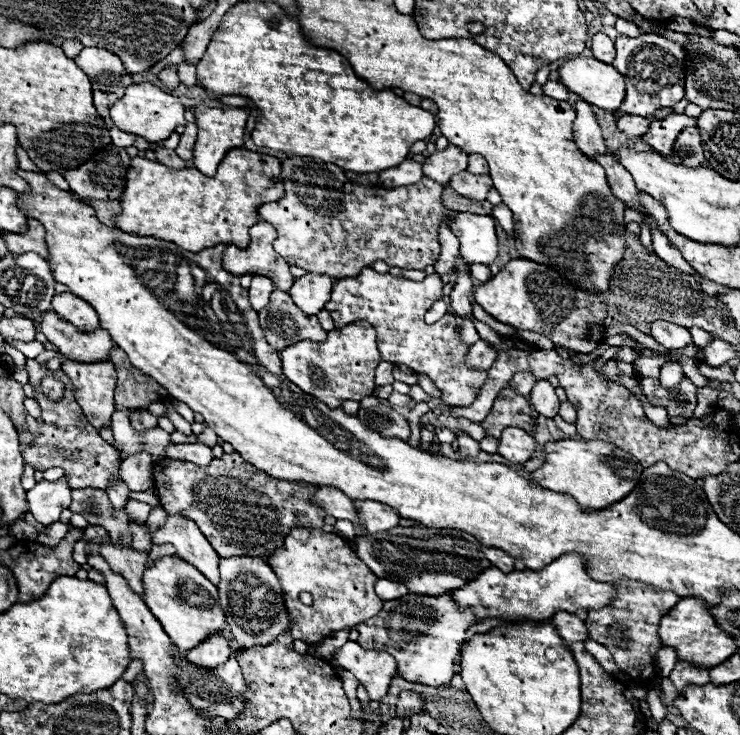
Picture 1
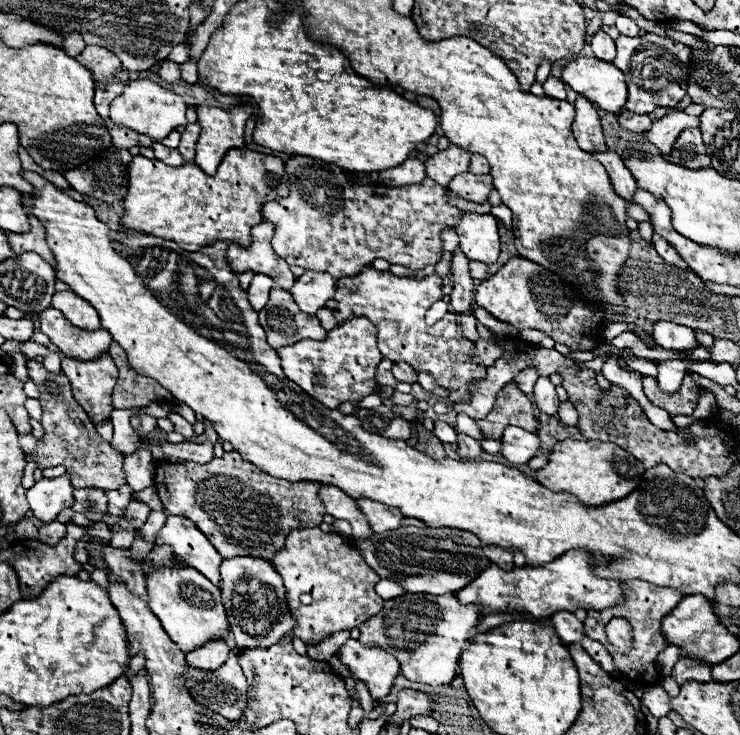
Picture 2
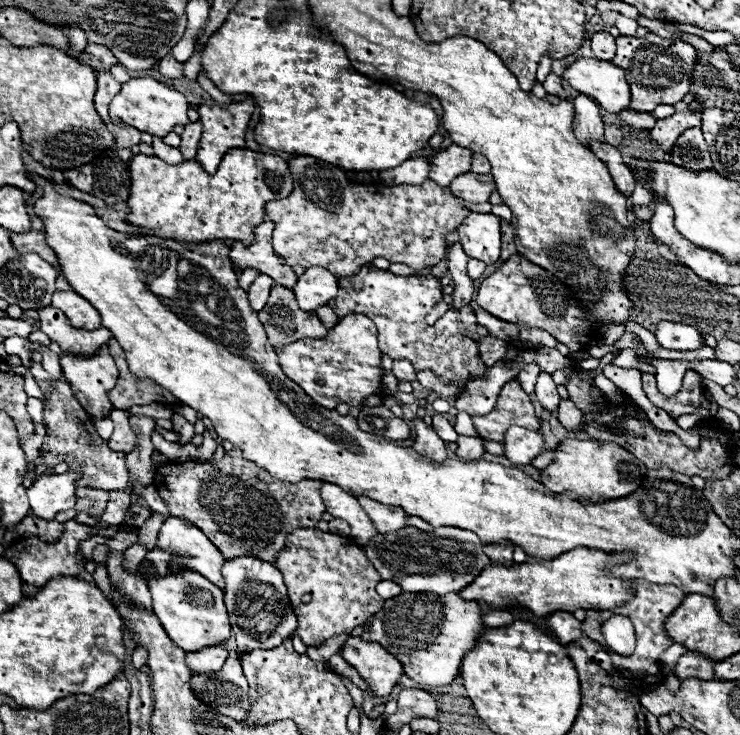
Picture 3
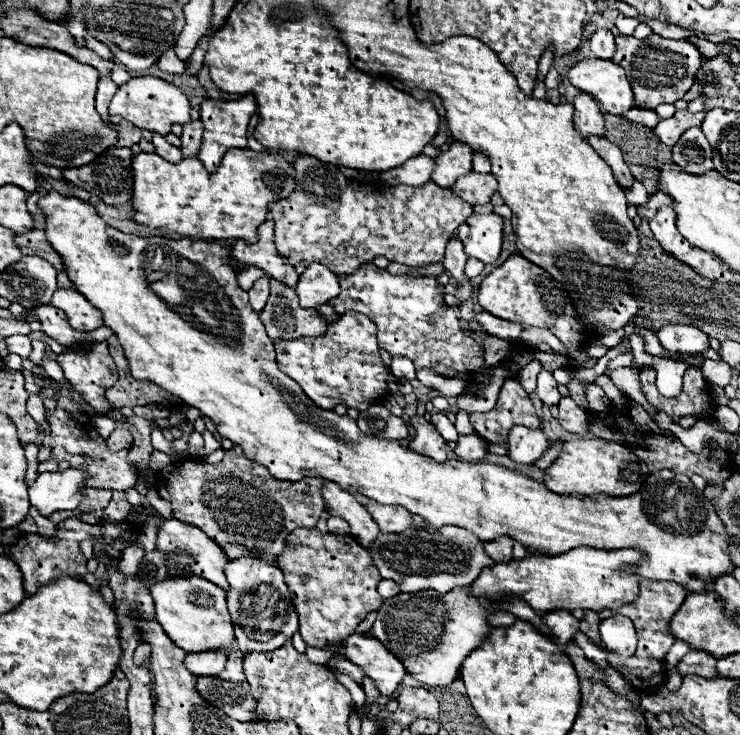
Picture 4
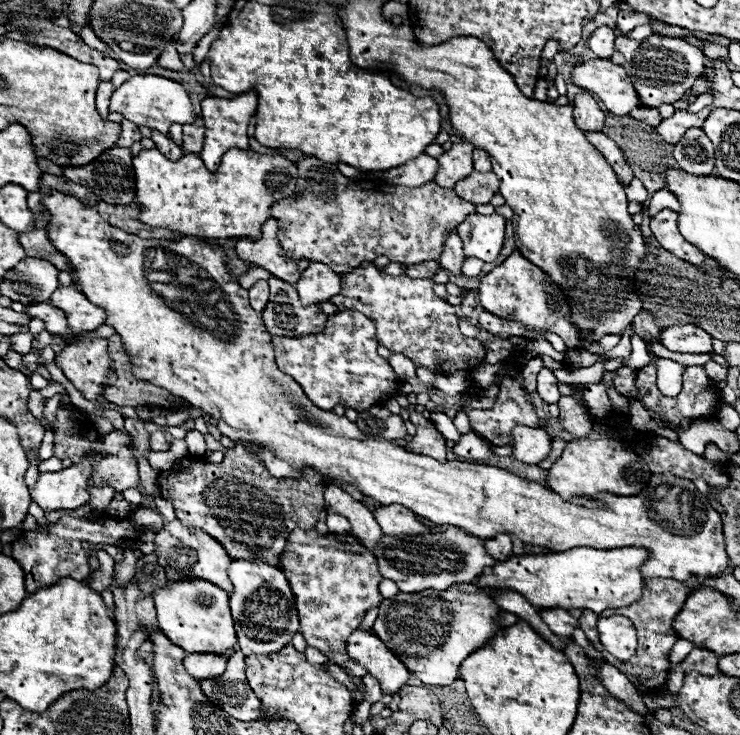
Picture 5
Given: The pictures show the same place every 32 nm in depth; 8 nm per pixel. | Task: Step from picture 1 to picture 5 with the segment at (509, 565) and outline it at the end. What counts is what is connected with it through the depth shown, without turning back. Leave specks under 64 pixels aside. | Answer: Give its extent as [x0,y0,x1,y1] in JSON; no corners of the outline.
[484,534,512,562]

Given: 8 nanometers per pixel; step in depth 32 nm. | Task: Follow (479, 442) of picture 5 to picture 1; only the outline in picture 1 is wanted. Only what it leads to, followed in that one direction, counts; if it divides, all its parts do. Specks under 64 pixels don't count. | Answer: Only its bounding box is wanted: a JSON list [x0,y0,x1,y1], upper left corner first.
[458,434,480,458]

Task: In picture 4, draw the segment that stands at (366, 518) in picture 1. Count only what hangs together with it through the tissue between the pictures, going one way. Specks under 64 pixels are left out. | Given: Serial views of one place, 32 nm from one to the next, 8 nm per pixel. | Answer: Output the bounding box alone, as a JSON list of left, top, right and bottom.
[354,494,416,534]

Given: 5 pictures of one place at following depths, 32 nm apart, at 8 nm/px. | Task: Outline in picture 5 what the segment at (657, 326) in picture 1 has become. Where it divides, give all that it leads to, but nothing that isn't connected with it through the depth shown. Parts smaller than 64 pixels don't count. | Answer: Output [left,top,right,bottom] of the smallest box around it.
[660,324,712,354]

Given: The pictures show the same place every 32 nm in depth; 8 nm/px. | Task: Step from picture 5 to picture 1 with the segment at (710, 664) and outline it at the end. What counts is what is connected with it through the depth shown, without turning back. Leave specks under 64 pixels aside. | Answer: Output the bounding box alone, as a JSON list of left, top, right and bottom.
[668,662,710,694]

